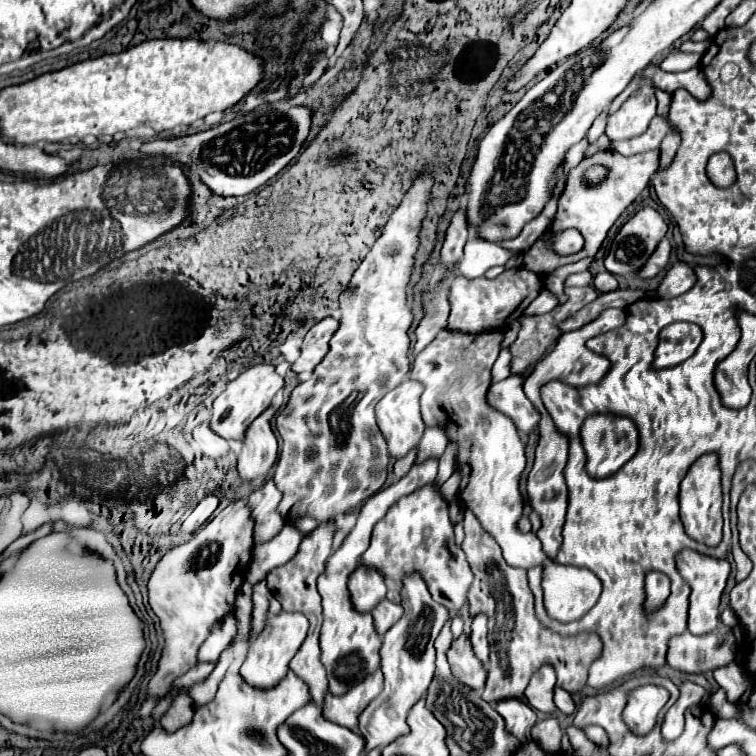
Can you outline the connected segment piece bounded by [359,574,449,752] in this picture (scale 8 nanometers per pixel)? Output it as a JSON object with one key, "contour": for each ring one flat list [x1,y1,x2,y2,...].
{"contour":[[407,574,407,578,403,578,401,606,405,610,403,616,383,636,381,670,385,676,385,688,361,712,361,720,359,720,359,730,365,738,365,752,371,752,375,748,385,748,395,738,407,734,409,730,407,712,427,692,433,680,433,672,435,672,433,642,439,630,443,628,445,620,449,618,447,608,431,598,431,592,427,590,427,582,423,582,421,574]]}

